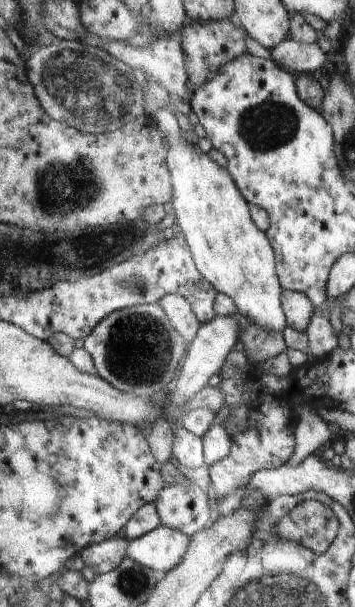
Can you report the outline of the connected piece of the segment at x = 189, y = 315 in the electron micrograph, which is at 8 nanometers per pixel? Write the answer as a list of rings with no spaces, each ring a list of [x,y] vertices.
[[[169,294],[160,303],[168,313],[169,319],[172,319],[173,325],[191,343],[196,338],[197,329],[200,327],[187,297],[183,294]]]

